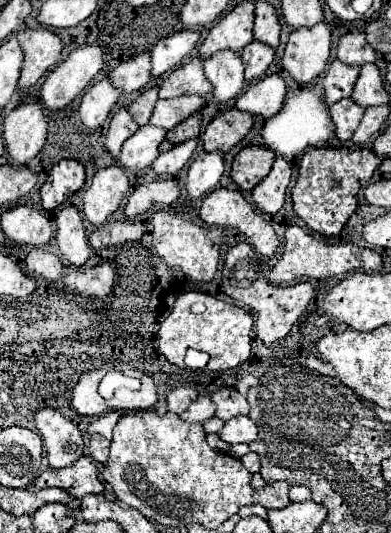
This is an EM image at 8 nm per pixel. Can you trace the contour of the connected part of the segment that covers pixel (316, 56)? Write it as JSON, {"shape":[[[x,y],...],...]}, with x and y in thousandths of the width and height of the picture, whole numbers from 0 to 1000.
{"shape":[[[816,41],[780,56],[749,56],[739,64],[724,128],[765,158],[785,158],[811,146],[841,113],[847,94],[847,49]]]}

